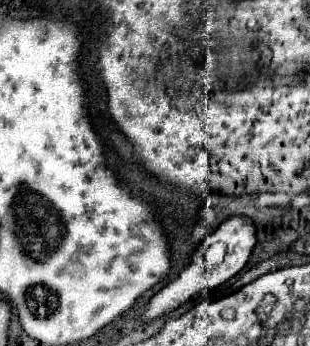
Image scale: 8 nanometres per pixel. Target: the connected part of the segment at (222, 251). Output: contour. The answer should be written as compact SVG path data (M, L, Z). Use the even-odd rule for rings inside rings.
M233 216L233 218L225 220L213 234L208 234L199 244L193 254L193 260L189 262L189 266L181 274L177 274L177 278L173 278L163 290L159 290L151 298L151 302L147 304L147 310L143 314L145 316L143 320L151 322L151 320L163 316L165 312L175 310L179 304L187 302L193 294L197 294L201 290L207 290L207 288L217 288L223 282L227 282L229 278L233 278L247 264L253 246L255 246L255 226L253 226L253 222L249 218ZM207 253L211 253L211 258L209 256L211 264L206 263L205 255Z

